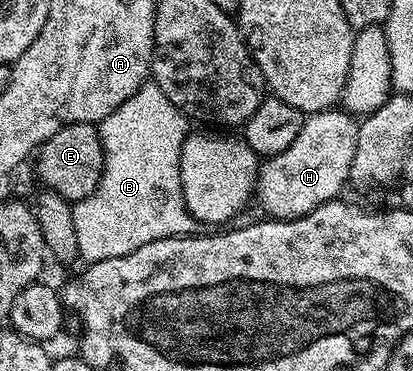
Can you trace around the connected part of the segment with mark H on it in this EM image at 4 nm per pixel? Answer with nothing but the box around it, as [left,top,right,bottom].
[255,108,358,221]

